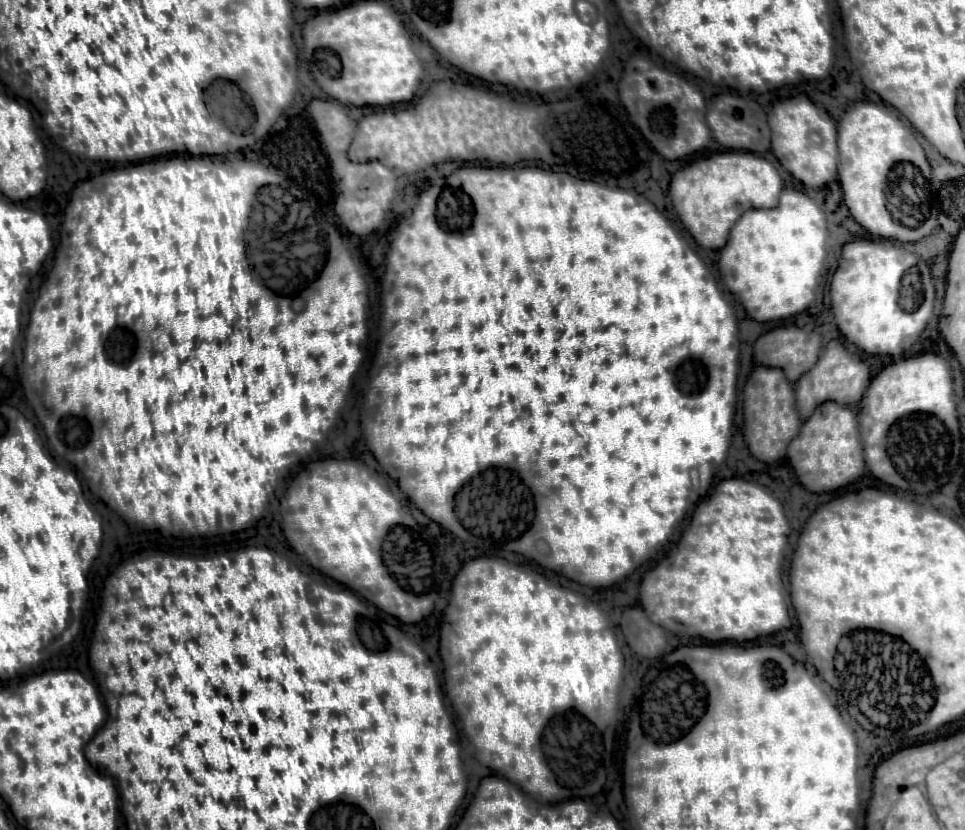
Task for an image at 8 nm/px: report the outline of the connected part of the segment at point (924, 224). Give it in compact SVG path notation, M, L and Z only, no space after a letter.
M869 101L855 103L839 121L839 183L843 189L845 205L849 207L851 217L865 227L871 235L883 239L897 239L901 243L917 243L923 237L935 233L933 221L933 205L929 185L925 187L925 179L931 179L931 167L925 159L925 151L915 139L913 131L905 127L905 123L893 115L889 107L875 105Z

